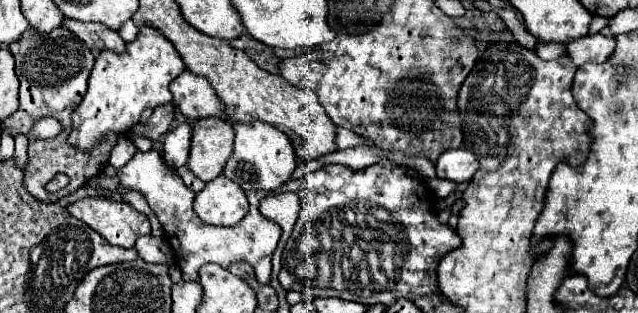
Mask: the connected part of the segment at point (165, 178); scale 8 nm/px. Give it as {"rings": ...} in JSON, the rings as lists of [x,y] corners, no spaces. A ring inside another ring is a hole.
{"rings":[[[151,149],[147,153],[137,151],[133,155],[133,159],[119,169],[117,177],[119,177],[119,185],[123,189],[139,191],[147,199],[147,203],[153,209],[153,213],[157,215],[157,219],[161,221],[161,225],[167,233],[167,239],[175,251],[175,259],[177,259],[177,265],[183,273],[183,281],[197,281],[199,267],[205,263],[217,263],[217,265],[227,268],[227,265],[231,265],[231,263],[247,261],[255,269],[257,281],[269,283],[271,255],[277,247],[281,229],[277,223],[265,219],[259,213],[259,204],[261,199],[265,197],[265,191],[258,190],[246,193],[249,210],[241,223],[237,223],[233,227],[211,227],[211,225],[205,225],[193,213],[195,193],[191,189],[185,189],[185,183],[181,181],[181,177],[173,169],[169,169],[165,165],[165,161],[161,161],[161,155],[155,149]],[[223,229],[225,229],[225,237],[223,237]],[[250,246],[253,246],[253,249],[249,248]]]}

